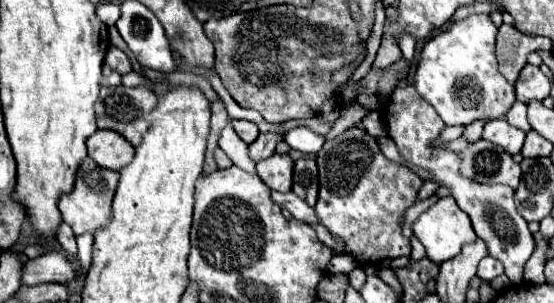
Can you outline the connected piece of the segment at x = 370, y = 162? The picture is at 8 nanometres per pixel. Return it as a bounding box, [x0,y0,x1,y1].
[315,127,423,265]

